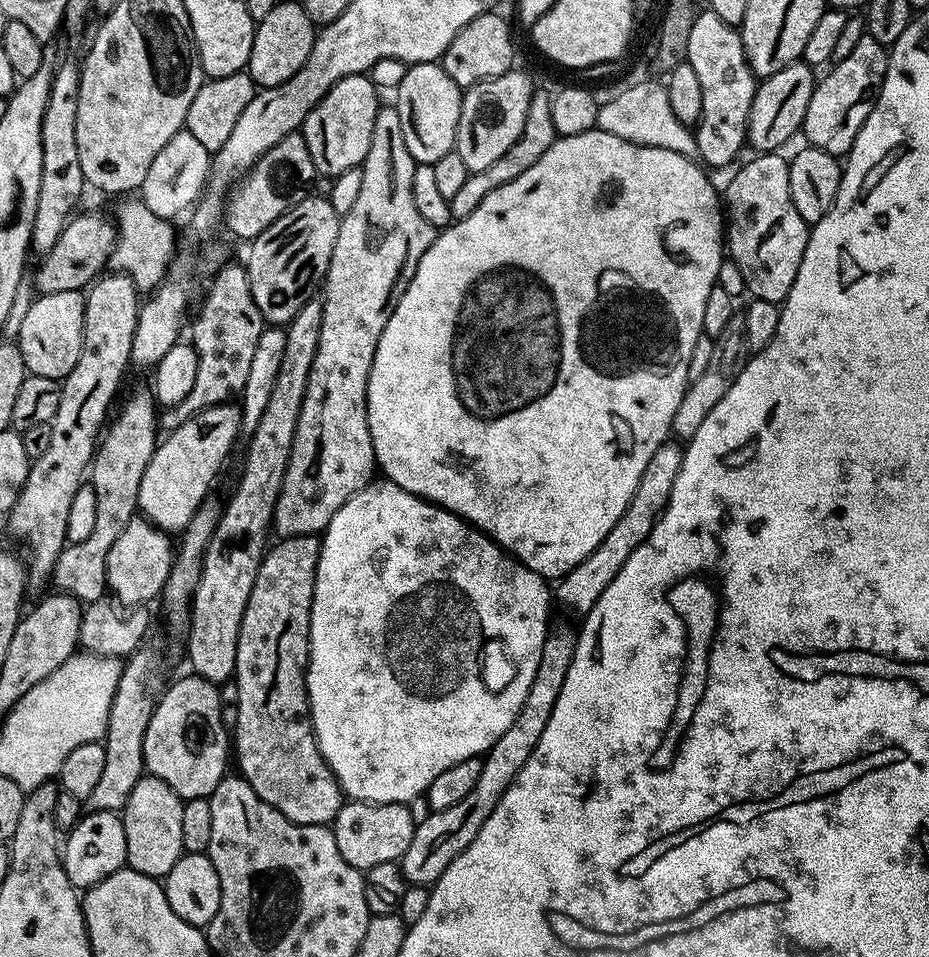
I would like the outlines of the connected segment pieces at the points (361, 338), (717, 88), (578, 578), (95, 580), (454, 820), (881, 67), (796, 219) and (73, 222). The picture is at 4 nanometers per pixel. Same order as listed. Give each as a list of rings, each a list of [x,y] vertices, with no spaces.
[[[381,106],[378,114],[374,118],[374,138],[370,138],[370,150],[366,154],[364,163],[362,165],[362,190],[358,193],[358,198],[354,201],[354,206],[350,206],[350,210],[344,216],[340,217],[340,229],[338,230],[338,238],[334,242],[334,254],[330,254],[330,266],[327,274],[324,275],[324,282],[322,285],[322,299],[324,305],[322,306],[322,334],[318,334],[318,354],[314,354],[314,366],[310,366],[310,382],[306,386],[306,398],[302,398],[302,414],[298,414],[298,430],[294,430],[294,446],[290,450],[290,462],[286,466],[286,474],[282,482],[282,490],[278,494],[278,502],[274,506],[274,514],[272,515],[272,528],[277,537],[283,538],[285,536],[316,536],[323,533],[324,529],[328,527],[330,518],[334,518],[334,514],[338,514],[341,506],[350,499],[358,490],[362,490],[373,479],[374,473],[377,471],[378,465],[376,463],[376,455],[374,454],[374,446],[370,438],[370,426],[368,425],[368,375],[372,369],[374,362],[374,354],[378,350],[378,338],[382,338],[382,330],[386,330],[386,322],[390,318],[390,314],[394,314],[394,306],[398,306],[398,298],[402,298],[402,294],[406,290],[406,286],[410,286],[410,278],[414,278],[414,270],[418,270],[418,262],[422,258],[422,254],[426,254],[426,250],[434,241],[436,241],[438,232],[437,229],[430,226],[430,222],[426,222],[426,218],[422,218],[422,214],[418,214],[418,209],[414,207],[414,170],[417,162],[410,154],[410,150],[406,147],[406,137],[402,135],[402,118],[398,118],[398,110],[394,106]]]
[[[711,10],[701,11],[694,26],[690,26],[686,62],[694,66],[694,74],[698,74],[698,83],[702,86],[702,114],[694,125],[699,159],[709,169],[724,168],[746,148],[750,106],[754,102],[758,77],[748,64],[739,31],[722,22]]]
[[[665,442],[658,446],[658,450],[654,450],[654,458],[650,458],[646,470],[642,470],[638,490],[634,490],[634,498],[630,498],[630,506],[626,506],[622,518],[614,522],[614,530],[610,530],[610,534],[606,534],[600,545],[583,562],[574,566],[574,570],[559,577],[554,588],[555,603],[557,600],[562,607],[579,614],[586,614],[596,605],[598,598],[602,598],[602,590],[614,582],[618,570],[626,566],[626,558],[630,558],[630,554],[634,554],[634,550],[646,542],[650,530],[654,530],[660,515],[668,507],[668,499],[674,490],[674,478],[678,478],[678,470],[682,470],[683,457],[684,448],[676,442]]]
[[[151,387],[134,389],[129,394],[128,401],[121,406],[120,413],[115,416],[116,413],[111,417],[90,465],[90,482],[94,486],[94,498],[98,502],[94,531],[83,542],[65,543],[52,567],[51,583],[56,584],[55,587],[59,591],[66,593],[67,596],[73,596],[84,606],[105,599],[108,592],[106,554],[110,554],[110,546],[114,546],[114,541],[120,537],[122,530],[126,530],[126,522],[130,522],[132,517],[137,515],[138,486],[142,486],[142,474],[146,474],[146,466],[150,466],[150,458],[158,443],[158,405]]]
[[[556,628],[549,631],[546,642],[542,646],[542,658],[538,662],[538,670],[534,674],[534,682],[526,694],[526,702],[522,702],[522,710],[514,722],[510,722],[510,730],[494,742],[489,752],[482,759],[482,774],[478,777],[478,786],[458,802],[458,806],[450,806],[450,810],[432,812],[416,826],[414,838],[410,838],[410,846],[402,858],[404,879],[412,886],[431,886],[438,877],[474,842],[478,830],[482,830],[482,822],[490,818],[494,806],[500,804],[502,794],[518,778],[518,770],[526,766],[526,758],[534,754],[534,746],[538,746],[538,738],[542,738],[542,730],[546,730],[546,722],[550,722],[550,714],[554,714],[554,702],[558,702],[558,694],[562,694],[562,686],[566,683],[566,674],[570,670],[570,662],[574,658],[578,632],[573,628]]]
[[[865,34],[858,38],[858,46],[850,50],[847,58],[835,61],[823,73],[825,76],[819,77],[802,129],[802,136],[808,139],[805,141],[811,147],[826,150],[837,158],[851,150],[854,138],[858,138],[858,130],[862,130],[866,118],[870,118],[870,110],[874,110],[876,99],[882,90],[888,69],[888,53],[889,49],[885,45]]]
[[[779,151],[761,152],[753,155],[753,160],[748,160],[736,173],[732,176],[732,181],[728,184],[728,196],[726,192],[726,252],[732,261],[738,266],[738,270],[742,270],[742,278],[744,279],[744,287],[749,297],[757,300],[765,300],[774,305],[779,305],[790,294],[790,286],[796,284],[796,275],[798,274],[798,266],[802,262],[802,254],[806,254],[806,242],[808,241],[808,233],[810,226],[802,218],[802,214],[798,214],[798,210],[794,206],[794,198],[790,198],[790,170],[788,169],[789,161],[780,157]]]
[[[82,212],[73,215],[62,230],[55,246],[39,257],[36,288],[41,297],[46,294],[79,292],[87,289],[105,271],[106,265],[111,261],[112,248],[116,245],[115,223],[109,217],[107,220],[100,212]]]

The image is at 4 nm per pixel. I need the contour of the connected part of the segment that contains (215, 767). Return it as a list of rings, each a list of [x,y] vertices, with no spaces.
[[[195,674],[187,675],[173,684],[171,681],[165,687],[156,702],[144,735],[144,767],[147,775],[156,776],[166,782],[166,786],[170,786],[170,790],[174,790],[174,794],[178,794],[183,801],[211,796],[218,782],[224,779],[229,771],[228,760],[230,764],[230,732],[222,724],[220,689],[206,678]]]

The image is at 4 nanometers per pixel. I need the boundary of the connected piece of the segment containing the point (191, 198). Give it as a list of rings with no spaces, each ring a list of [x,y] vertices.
[[[182,130],[154,154],[154,162],[150,162],[150,170],[138,190],[139,199],[158,218],[172,222],[175,216],[180,216],[189,211],[195,205],[196,201],[204,195],[208,183],[208,174],[210,171],[210,154],[194,134],[187,130]]]

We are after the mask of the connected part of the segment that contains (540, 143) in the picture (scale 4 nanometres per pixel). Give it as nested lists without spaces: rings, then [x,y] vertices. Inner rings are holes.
[[[537,87],[530,98],[530,110],[526,110],[526,126],[522,126],[522,134],[518,138],[518,142],[514,142],[514,146],[510,146],[510,150],[506,150],[506,154],[502,154],[502,158],[495,160],[491,166],[486,166],[486,170],[469,172],[466,183],[450,200],[450,214],[453,221],[470,218],[470,214],[474,214],[474,210],[478,210],[482,198],[486,198],[486,194],[490,194],[490,190],[498,190],[498,186],[506,186],[506,182],[514,182],[514,178],[518,178],[518,174],[530,170],[530,166],[534,166],[534,162],[538,162],[538,158],[542,158],[542,154],[546,154],[546,150],[550,150],[550,146],[556,139],[558,137],[554,130],[552,92],[549,89]]]

